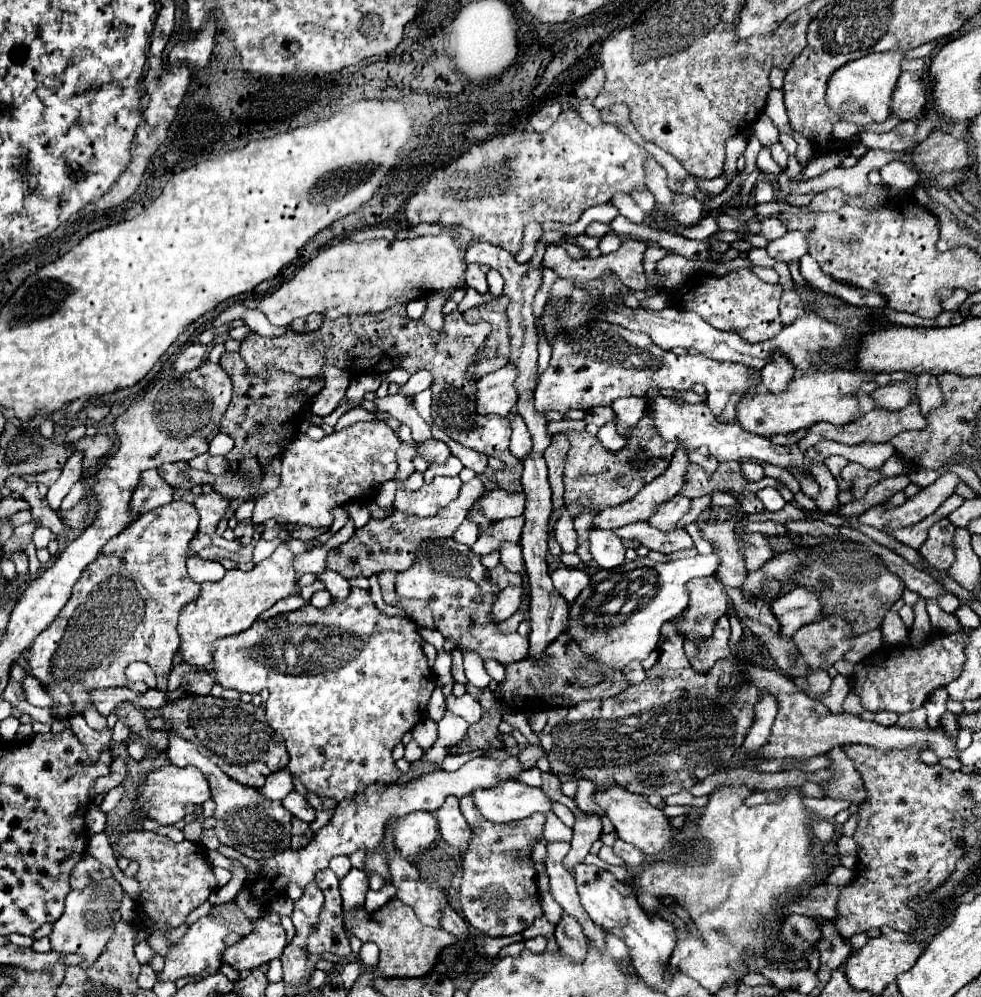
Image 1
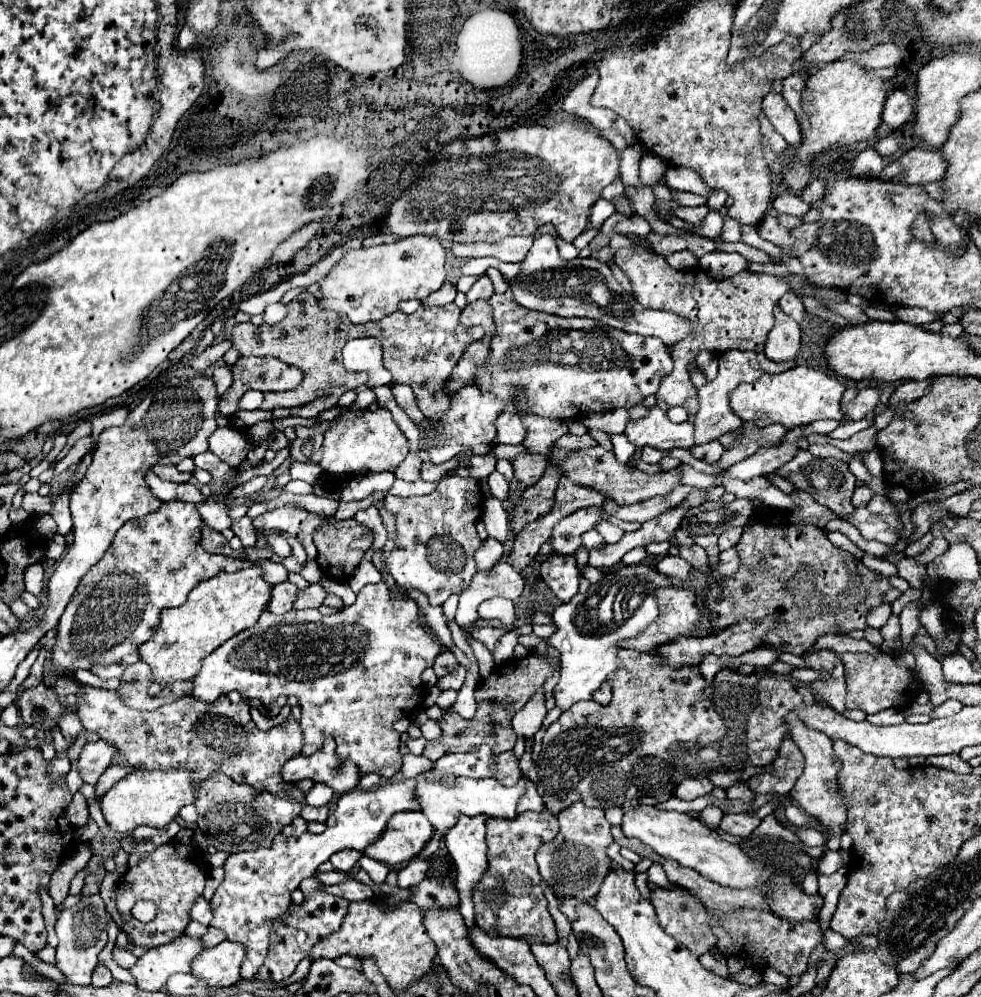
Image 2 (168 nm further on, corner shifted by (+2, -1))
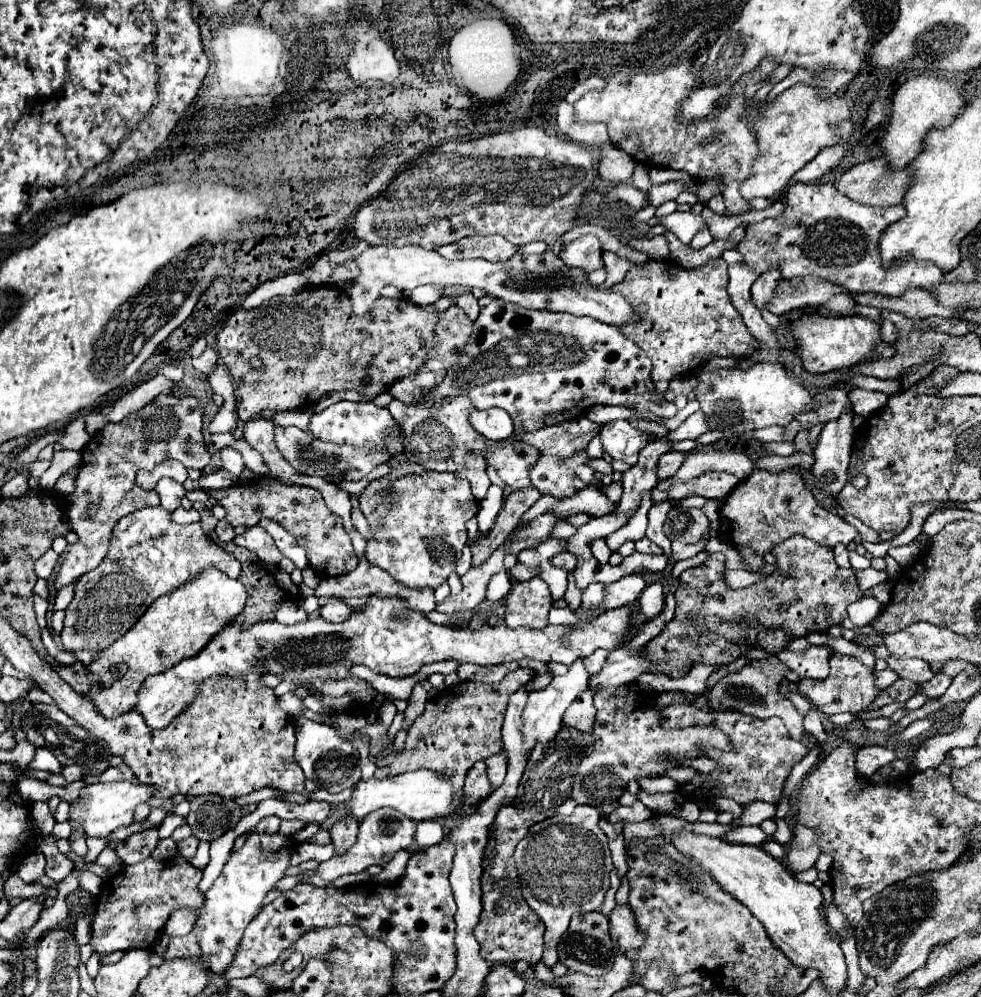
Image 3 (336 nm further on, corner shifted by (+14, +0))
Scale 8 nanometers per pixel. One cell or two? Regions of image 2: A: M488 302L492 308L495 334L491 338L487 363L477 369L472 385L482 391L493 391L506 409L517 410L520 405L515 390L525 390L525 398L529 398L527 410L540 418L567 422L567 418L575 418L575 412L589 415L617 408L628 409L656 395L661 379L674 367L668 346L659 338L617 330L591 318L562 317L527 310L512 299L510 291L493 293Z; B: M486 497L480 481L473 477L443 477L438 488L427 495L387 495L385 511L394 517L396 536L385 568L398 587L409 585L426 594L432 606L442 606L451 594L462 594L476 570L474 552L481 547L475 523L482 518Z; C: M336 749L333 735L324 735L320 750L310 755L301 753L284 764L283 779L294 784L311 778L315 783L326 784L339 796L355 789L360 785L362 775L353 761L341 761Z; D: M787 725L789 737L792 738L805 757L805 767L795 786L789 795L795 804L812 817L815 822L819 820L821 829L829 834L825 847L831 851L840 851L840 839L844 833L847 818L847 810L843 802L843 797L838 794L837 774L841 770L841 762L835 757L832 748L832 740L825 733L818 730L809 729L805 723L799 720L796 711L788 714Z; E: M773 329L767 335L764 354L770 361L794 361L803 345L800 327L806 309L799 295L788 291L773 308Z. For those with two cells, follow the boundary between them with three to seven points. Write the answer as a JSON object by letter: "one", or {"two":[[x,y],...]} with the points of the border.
{"A":"one","B":"one","C":"one","D":"one","E":{"two":[[778,304],[784,313],[793,317],[800,324]]}}

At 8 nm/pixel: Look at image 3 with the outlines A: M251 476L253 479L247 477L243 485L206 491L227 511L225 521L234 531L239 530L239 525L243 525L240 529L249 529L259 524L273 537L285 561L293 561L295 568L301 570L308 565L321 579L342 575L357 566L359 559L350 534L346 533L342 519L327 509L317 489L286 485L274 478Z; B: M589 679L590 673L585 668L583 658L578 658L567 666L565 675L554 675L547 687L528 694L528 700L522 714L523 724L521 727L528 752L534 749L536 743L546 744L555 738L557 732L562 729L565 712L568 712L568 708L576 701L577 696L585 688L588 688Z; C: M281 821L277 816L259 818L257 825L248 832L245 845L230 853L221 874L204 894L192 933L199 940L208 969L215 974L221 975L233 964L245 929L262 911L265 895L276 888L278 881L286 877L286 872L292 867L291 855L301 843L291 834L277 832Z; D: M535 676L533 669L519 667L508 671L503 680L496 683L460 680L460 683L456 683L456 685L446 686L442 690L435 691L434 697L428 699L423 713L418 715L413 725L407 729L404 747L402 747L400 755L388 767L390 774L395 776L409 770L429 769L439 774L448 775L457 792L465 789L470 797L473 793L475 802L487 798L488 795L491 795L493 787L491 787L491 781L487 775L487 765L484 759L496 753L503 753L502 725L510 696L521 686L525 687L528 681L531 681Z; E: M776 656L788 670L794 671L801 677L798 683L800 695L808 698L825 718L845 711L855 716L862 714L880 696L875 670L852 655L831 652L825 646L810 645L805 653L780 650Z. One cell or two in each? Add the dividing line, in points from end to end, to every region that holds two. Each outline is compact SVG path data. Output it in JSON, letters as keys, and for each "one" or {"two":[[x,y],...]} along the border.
{"A":{"two":[[258,523],[263,516],[276,520],[296,538],[305,550],[308,565]]},"B":"one","C":{"two":[[250,832],[264,832],[278,832]]},"D":{"two":[[483,760],[477,760],[468,769],[463,782],[463,788]]},"E":{"two":[[832,652],[827,661],[829,665],[827,676],[822,679],[801,678]]}}

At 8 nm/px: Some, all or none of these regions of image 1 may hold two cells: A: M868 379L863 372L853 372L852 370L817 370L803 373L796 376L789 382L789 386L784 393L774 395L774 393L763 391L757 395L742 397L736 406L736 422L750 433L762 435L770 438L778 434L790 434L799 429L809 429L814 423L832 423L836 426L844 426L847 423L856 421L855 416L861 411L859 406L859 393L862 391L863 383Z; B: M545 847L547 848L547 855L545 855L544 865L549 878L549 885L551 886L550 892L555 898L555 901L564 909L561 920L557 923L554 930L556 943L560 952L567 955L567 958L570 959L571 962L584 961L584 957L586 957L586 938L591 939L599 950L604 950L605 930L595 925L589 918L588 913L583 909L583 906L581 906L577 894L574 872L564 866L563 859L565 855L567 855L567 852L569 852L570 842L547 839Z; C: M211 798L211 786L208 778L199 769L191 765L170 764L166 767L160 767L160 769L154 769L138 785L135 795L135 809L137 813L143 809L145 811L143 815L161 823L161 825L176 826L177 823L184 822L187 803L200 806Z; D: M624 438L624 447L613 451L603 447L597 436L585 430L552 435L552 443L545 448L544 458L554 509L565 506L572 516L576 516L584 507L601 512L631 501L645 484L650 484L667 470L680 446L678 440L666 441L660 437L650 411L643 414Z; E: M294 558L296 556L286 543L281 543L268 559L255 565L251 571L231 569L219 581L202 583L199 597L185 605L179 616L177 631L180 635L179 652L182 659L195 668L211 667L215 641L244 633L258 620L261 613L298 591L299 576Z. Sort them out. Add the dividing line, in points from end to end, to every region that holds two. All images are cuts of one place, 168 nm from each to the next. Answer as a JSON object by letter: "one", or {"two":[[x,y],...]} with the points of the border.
{"A":"one","B":{"two":[[564,912],[566,911],[570,914],[582,926],[583,934],[586,937]]},"C":"one","D":{"two":[[564,432],[569,444],[563,461],[564,505]]},"E":"one"}

